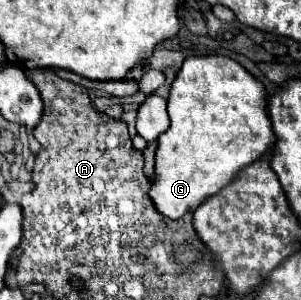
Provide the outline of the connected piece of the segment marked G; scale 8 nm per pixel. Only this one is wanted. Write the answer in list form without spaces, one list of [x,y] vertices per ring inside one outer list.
[[[198,55],[184,61],[170,89],[168,117],[170,129],[158,137],[154,179],[150,181],[148,195],[156,211],[172,221],[182,219],[186,213],[194,213],[200,203],[230,185],[244,167],[258,161],[276,143],[272,121],[266,111],[264,83],[226,55]]]

